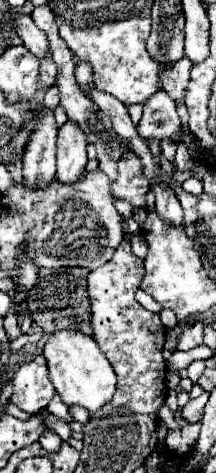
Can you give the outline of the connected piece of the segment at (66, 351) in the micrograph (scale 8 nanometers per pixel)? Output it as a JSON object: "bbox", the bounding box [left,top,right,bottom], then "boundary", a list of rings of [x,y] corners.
{"bbox":[43,330,117,412],"boundary":[[[59,330],[49,336],[43,348],[43,356],[49,366],[49,378],[67,406],[79,404],[89,412],[97,412],[113,398],[117,382],[115,372],[91,336],[77,330]]]}

